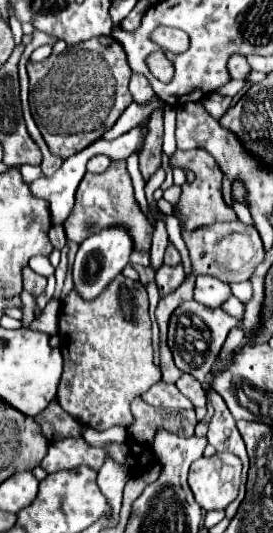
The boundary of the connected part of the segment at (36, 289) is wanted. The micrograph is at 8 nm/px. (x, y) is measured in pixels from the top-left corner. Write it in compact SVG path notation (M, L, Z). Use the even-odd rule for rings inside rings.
M26 267L26 271L24 271L24 289L34 297L42 295L42 291L46 289L46 277L34 273L30 267Z

